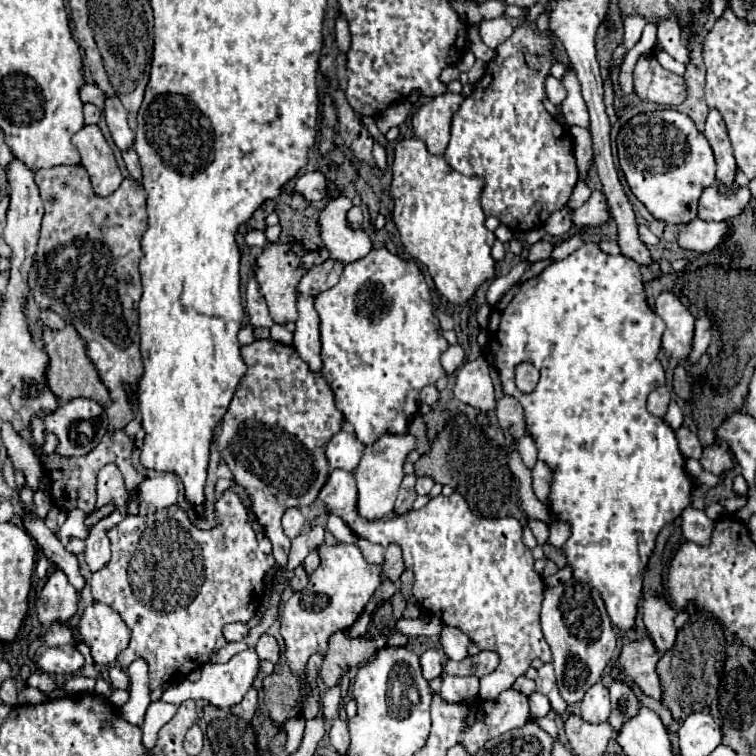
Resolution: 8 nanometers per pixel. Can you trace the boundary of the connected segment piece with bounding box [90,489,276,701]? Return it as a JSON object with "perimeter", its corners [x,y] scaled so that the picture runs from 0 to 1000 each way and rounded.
{"perimeter":[[[304,647],[296,649],[296,655],[291,660],[286,660],[283,665],[283,676],[286,676],[286,697],[283,700],[262,700],[246,676],[241,676],[235,668],[228,668],[222,673],[212,673],[206,679],[196,679],[193,684],[190,681],[167,681],[153,697],[148,697],[143,702],[143,713],[146,713],[146,721],[148,721],[148,739],[146,739],[146,747],[140,747],[140,753],[130,755],[122,761],[122,769],[119,769],[119,776],[122,776],[122,787],[127,795],[132,798],[140,798],[146,800],[151,808],[159,811],[159,816],[164,819],[164,824],[169,827],[169,832],[175,835],[175,843],[172,843],[172,851],[164,861],[159,861],[156,866],[156,880],[161,885],[169,885],[175,874],[180,872],[190,872],[196,877],[196,896],[198,896],[198,925],[201,927],[209,927],[214,914],[222,911],[222,909],[230,909],[235,903],[241,903],[257,885],[265,885],[272,874],[275,874],[275,866],[291,856],[299,853],[299,845],[294,843],[294,829],[299,824],[328,824],[339,806],[347,800],[347,790],[349,790],[349,766],[352,766],[352,758],[365,747],[362,745],[362,737],[360,734],[349,734],[341,729],[341,716],[339,716],[339,705],[331,694],[331,684],[328,684],[328,673],[320,668],[320,663],[315,660],[312,652],[307,652]]]}

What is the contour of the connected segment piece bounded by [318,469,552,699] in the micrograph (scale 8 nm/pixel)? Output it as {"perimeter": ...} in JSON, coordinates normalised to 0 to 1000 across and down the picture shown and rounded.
{"perimeter":[[[452,620],[437,623],[437,636],[426,644],[426,652],[421,655],[437,679],[444,679],[452,684],[463,700],[474,710],[481,710],[492,718],[500,718],[505,724],[524,718],[532,726],[534,747],[537,753],[548,755],[548,776],[545,787],[553,795],[553,800],[569,811],[585,819],[587,827],[603,829],[619,840],[624,851],[630,851],[635,858],[648,858],[661,866],[661,880],[653,890],[635,896],[635,922],[638,925],[653,925],[664,914],[675,911],[680,901],[696,890],[704,872],[714,869],[717,877],[730,874],[728,856],[717,840],[714,832],[714,803],[720,792],[720,769],[706,755],[706,739],[704,729],[693,724],[690,718],[690,694],[677,687],[635,687],[627,684],[614,663],[611,655],[598,652],[595,657],[579,655],[569,660],[563,671],[556,676],[540,676],[537,681],[524,681],[516,687],[481,687],[474,679],[474,647],[466,626],[458,626]]]}

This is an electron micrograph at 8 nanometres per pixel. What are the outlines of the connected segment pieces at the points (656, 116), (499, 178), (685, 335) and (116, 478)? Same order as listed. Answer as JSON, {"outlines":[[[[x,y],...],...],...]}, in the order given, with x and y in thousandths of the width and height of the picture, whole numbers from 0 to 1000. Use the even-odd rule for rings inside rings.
{"outlines":[[[[892,144],[847,149],[847,152],[839,152],[828,165],[823,165],[823,171],[817,173],[815,189],[817,189],[820,224],[828,234],[833,253],[841,258],[841,263],[849,266],[852,274],[873,292],[881,292],[889,298],[913,295],[921,287],[918,274],[923,269],[926,255],[944,242],[944,229],[947,229],[942,197],[934,181],[918,168],[915,157]]],[[[701,33],[680,36],[680,44],[656,62],[651,81],[643,86],[640,102],[630,110],[624,126],[614,131],[608,144],[598,152],[595,189],[587,200],[590,216],[611,231],[635,231],[643,245],[635,261],[640,284],[653,284],[677,308],[688,311],[722,298],[730,282],[746,276],[757,261],[765,239],[765,221],[757,200],[757,179],[749,165],[733,157],[722,142],[722,102],[735,83],[733,49],[706,41]]],[[[878,385],[868,393],[865,411],[881,427],[881,438],[876,443],[876,459],[886,467],[889,475],[905,478],[913,467],[918,446],[918,419],[886,385]]],[[[140,615],[130,626],[130,663],[127,671],[132,673],[140,665],[148,665],[153,671],[164,671],[169,665],[169,649],[164,644],[161,626],[153,615]]]]}

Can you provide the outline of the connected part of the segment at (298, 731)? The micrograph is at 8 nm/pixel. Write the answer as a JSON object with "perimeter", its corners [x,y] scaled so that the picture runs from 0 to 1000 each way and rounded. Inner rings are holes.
{"perimeter":[[[386,948],[376,958],[378,970],[381,970],[381,980],[378,980],[378,991],[381,996],[389,996],[399,980],[399,970],[402,970],[402,951],[399,948]]]}

